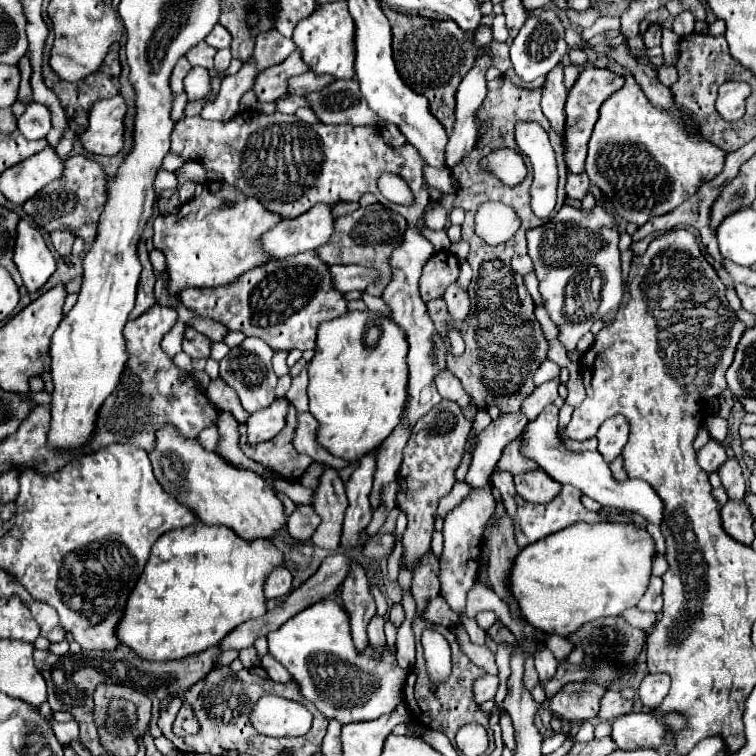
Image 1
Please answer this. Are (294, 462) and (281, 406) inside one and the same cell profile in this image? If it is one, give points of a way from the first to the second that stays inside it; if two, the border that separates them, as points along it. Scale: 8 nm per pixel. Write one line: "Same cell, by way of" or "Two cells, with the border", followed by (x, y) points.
Two cells, with the border (244, 435), (245, 444), (248, 447), (265, 443), (277, 437), (278, 433), (285, 427), (290, 403)

